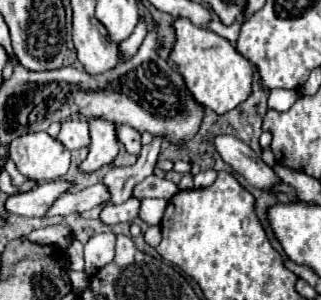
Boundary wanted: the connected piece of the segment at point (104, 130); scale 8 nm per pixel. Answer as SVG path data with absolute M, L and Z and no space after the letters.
M90 119L90 153L82 161L82 171L94 171L106 163L112 163L118 155L118 137L116 123L108 119Z

